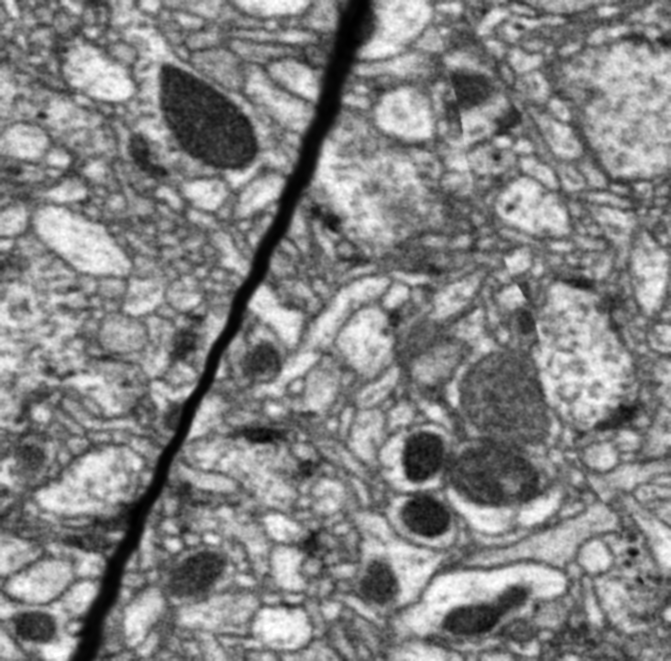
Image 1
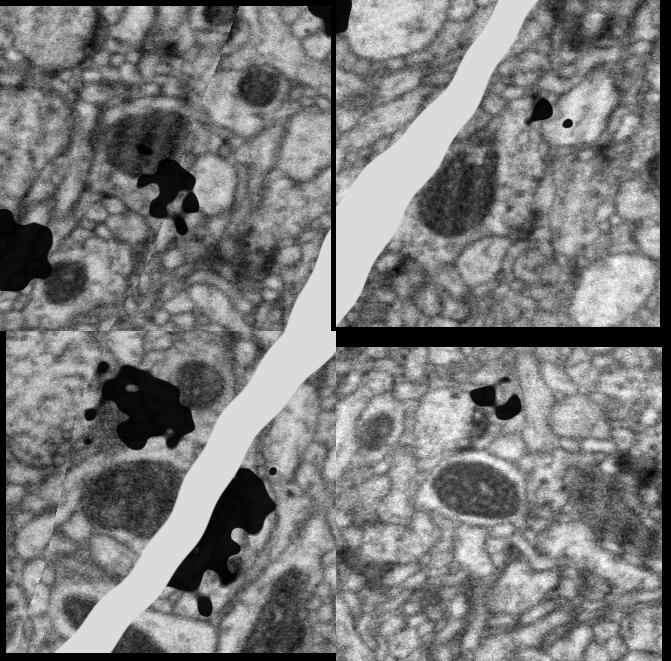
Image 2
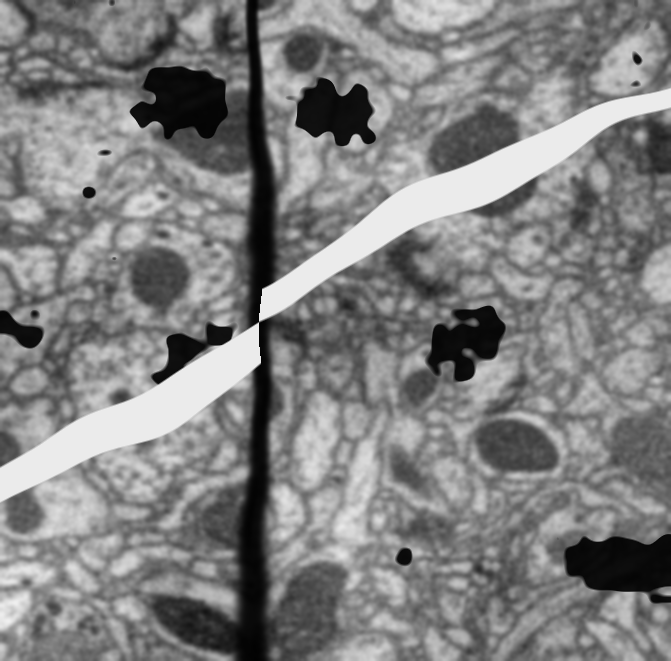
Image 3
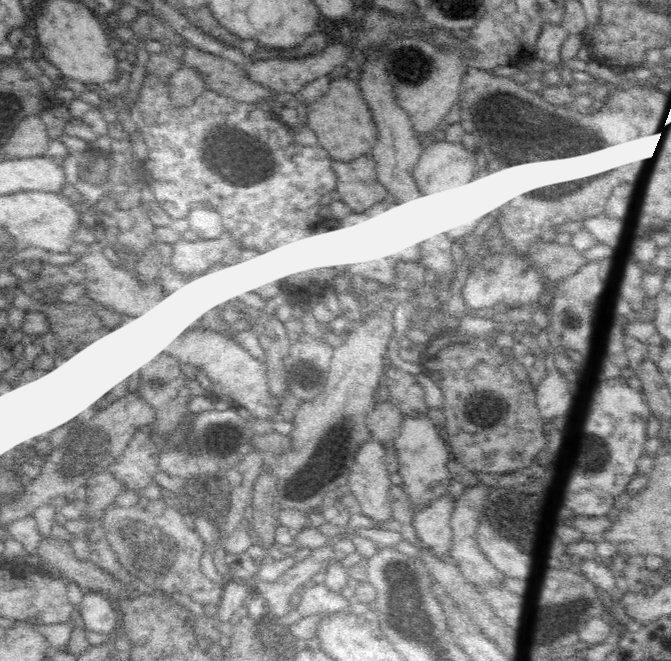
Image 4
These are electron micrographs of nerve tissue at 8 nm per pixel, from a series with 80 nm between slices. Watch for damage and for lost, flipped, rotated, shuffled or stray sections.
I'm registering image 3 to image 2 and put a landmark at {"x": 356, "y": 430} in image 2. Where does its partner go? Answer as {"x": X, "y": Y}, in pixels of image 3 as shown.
{"x": 394, "y": 396}

